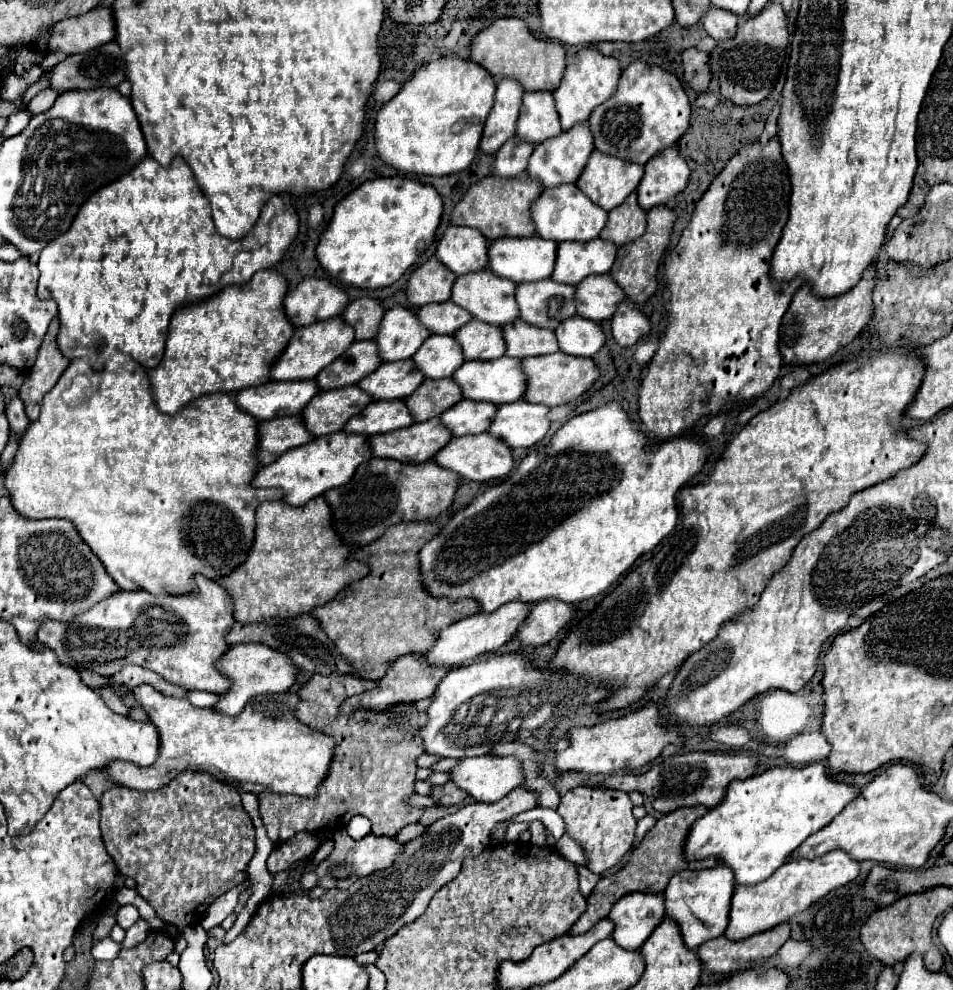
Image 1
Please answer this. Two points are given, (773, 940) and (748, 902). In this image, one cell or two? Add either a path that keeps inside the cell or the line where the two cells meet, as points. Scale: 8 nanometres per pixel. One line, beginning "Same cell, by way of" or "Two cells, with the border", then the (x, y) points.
Two cells, with the border (723, 936), (729, 942), (742, 942), (743, 940), (753, 938), (754, 935), (774, 930), (782, 923), (789, 922)

